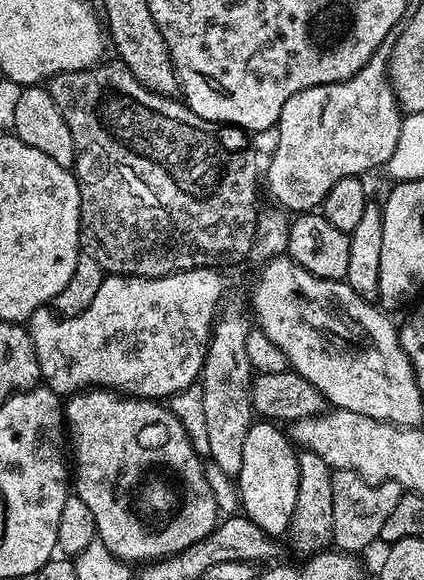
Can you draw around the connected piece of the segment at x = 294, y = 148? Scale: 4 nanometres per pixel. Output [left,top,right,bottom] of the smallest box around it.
[267,48,402,212]

